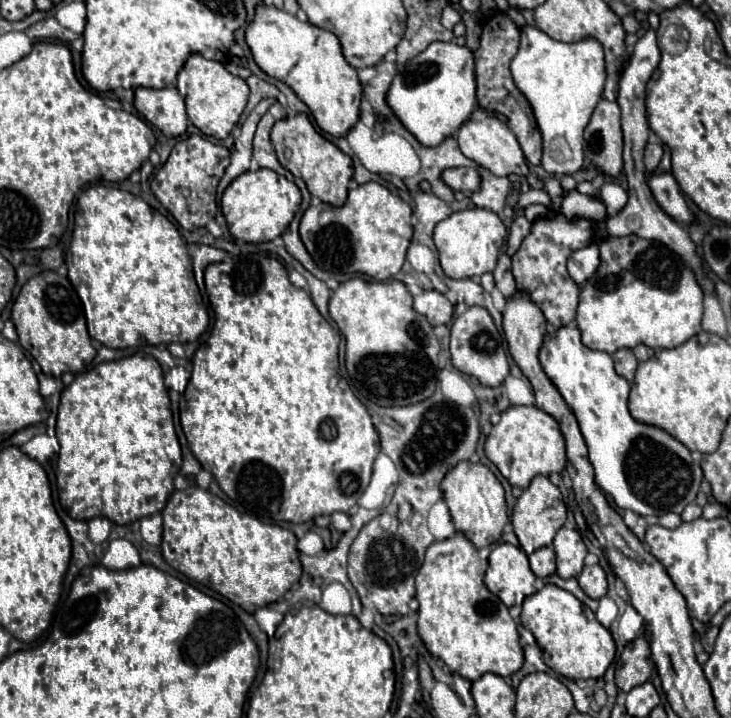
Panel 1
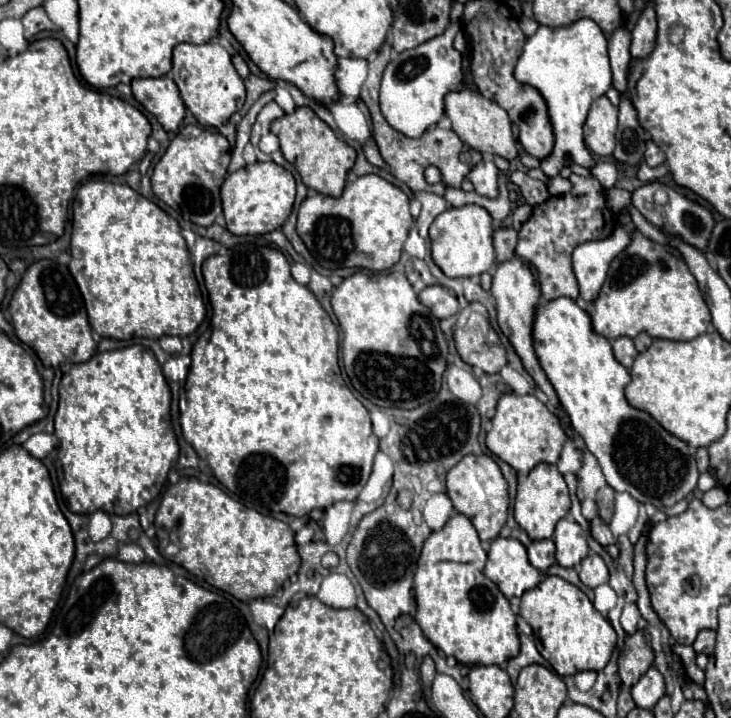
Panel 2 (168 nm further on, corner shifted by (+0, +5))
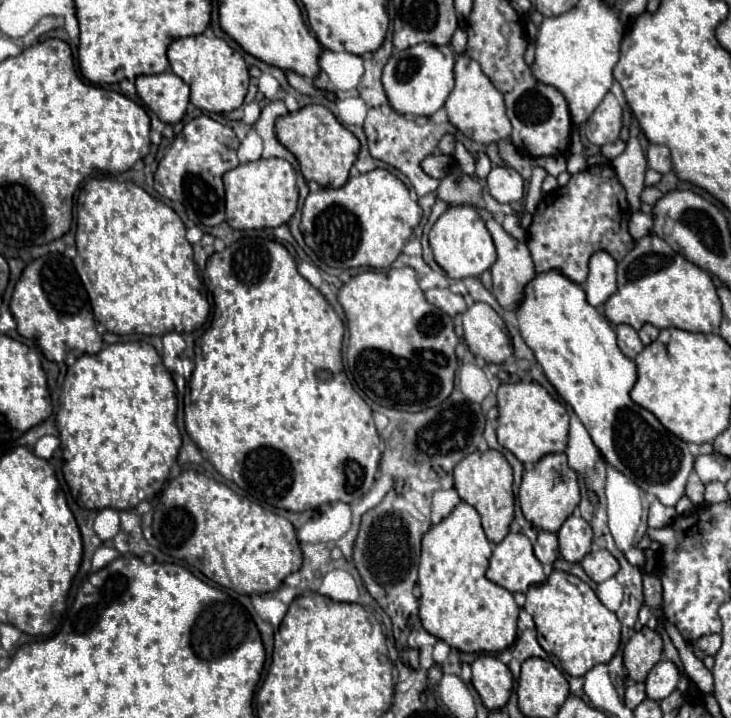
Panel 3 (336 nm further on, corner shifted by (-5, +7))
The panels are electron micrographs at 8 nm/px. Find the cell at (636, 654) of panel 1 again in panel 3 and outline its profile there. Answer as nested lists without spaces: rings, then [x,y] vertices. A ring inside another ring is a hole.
[[[647,626],[641,628],[623,648],[623,664],[629,678],[635,682],[645,682],[651,668],[661,660],[661,650],[661,636]]]

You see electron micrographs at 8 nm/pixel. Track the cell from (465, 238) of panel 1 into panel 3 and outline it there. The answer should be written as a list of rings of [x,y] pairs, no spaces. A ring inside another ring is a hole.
[[[449,206],[441,214],[441,218],[435,222],[435,226],[431,228],[429,244],[433,250],[435,262],[447,272],[447,276],[451,279],[449,285],[442,286],[442,288],[449,288],[451,292],[461,294],[467,303],[467,310],[469,310],[475,304],[475,300],[470,294],[471,286],[467,286],[465,282],[469,278],[479,278],[479,274],[489,270],[491,264],[497,260],[495,244],[485,226],[483,216],[473,206]]]

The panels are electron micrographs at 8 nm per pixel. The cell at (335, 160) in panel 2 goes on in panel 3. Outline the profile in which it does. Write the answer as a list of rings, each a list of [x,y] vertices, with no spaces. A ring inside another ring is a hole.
[[[321,104],[305,106],[297,112],[281,116],[275,126],[277,140],[299,160],[301,174],[307,182],[317,182],[319,186],[327,188],[341,188],[347,178],[349,170],[357,160],[359,140],[337,122],[333,112]]]

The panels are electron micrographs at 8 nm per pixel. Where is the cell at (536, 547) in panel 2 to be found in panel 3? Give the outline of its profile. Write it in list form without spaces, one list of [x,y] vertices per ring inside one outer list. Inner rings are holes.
[[[539,532],[535,542],[535,556],[541,564],[553,564],[559,558],[559,544],[557,534],[553,532]]]

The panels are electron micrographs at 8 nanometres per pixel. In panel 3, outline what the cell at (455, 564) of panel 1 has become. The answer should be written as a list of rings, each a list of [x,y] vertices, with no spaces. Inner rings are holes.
[[[461,502],[443,522],[431,526],[431,530],[423,536],[423,550],[421,550],[421,564],[419,564],[419,616],[423,628],[437,636],[439,640],[447,642],[451,648],[461,652],[501,652],[509,648],[517,638],[517,616],[519,608],[513,600],[513,594],[491,580],[485,578],[485,570],[489,566],[493,546],[485,538],[481,528],[481,518],[473,506]]]

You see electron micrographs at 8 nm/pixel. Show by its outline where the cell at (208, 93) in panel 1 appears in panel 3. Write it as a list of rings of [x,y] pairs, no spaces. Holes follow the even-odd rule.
[[[211,28],[189,38],[173,40],[167,50],[173,72],[191,86],[191,104],[203,112],[231,112],[241,108],[249,86],[249,72],[243,56],[233,50],[225,40],[214,35]]]

